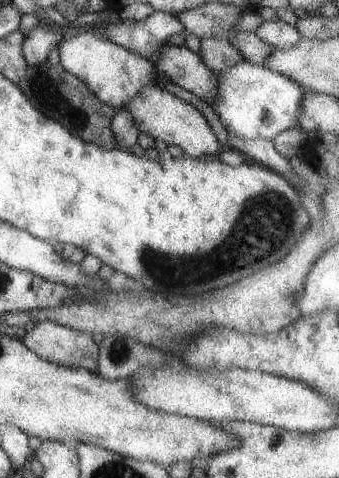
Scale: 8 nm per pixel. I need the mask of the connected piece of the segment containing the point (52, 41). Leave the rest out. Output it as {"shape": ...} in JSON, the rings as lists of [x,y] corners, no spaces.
{"shape":[[[38,25],[27,36],[22,46],[24,57],[31,66],[37,66],[41,63],[46,64],[47,55],[59,44],[61,36],[57,32],[51,32],[51,28],[43,28]]]}

